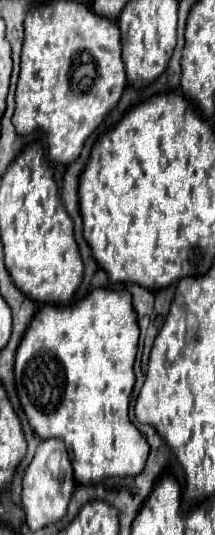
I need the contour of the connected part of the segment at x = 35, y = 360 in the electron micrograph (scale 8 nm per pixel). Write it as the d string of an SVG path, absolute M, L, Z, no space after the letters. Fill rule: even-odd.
M94 289L72 307L44 305L28 327L16 353L16 389L28 415L28 423L40 439L62 439L72 453L74 479L78 485L98 483L106 477L138 475L148 459L150 445L130 423L130 393L136 383L134 361L138 353L138 319L128 291Z

